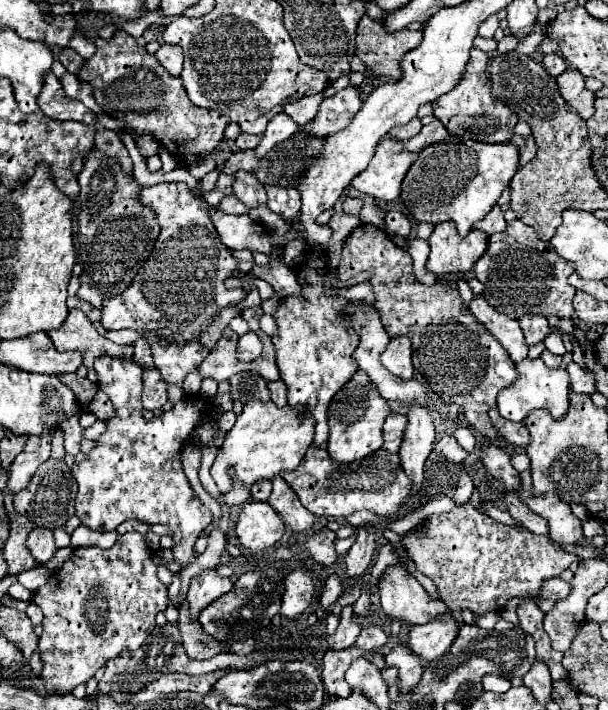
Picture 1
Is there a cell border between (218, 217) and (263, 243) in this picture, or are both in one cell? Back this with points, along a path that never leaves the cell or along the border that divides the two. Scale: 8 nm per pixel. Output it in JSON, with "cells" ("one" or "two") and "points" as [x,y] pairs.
{"cells":"one","points":[[237,238]]}

